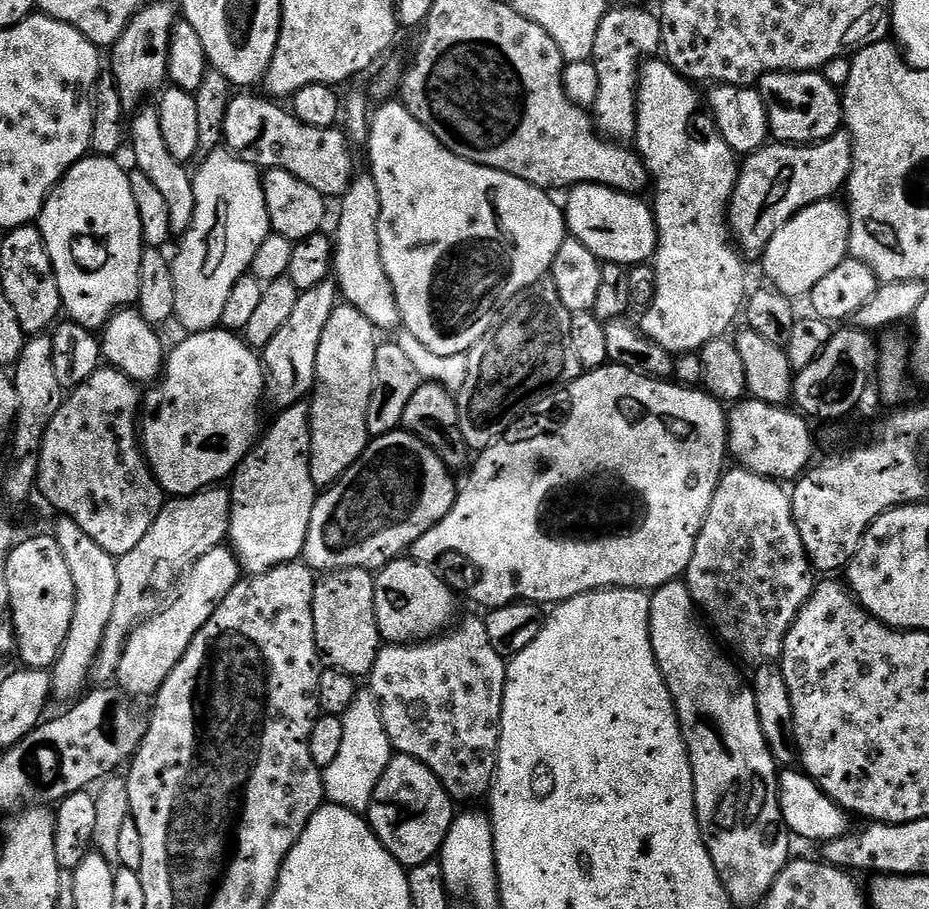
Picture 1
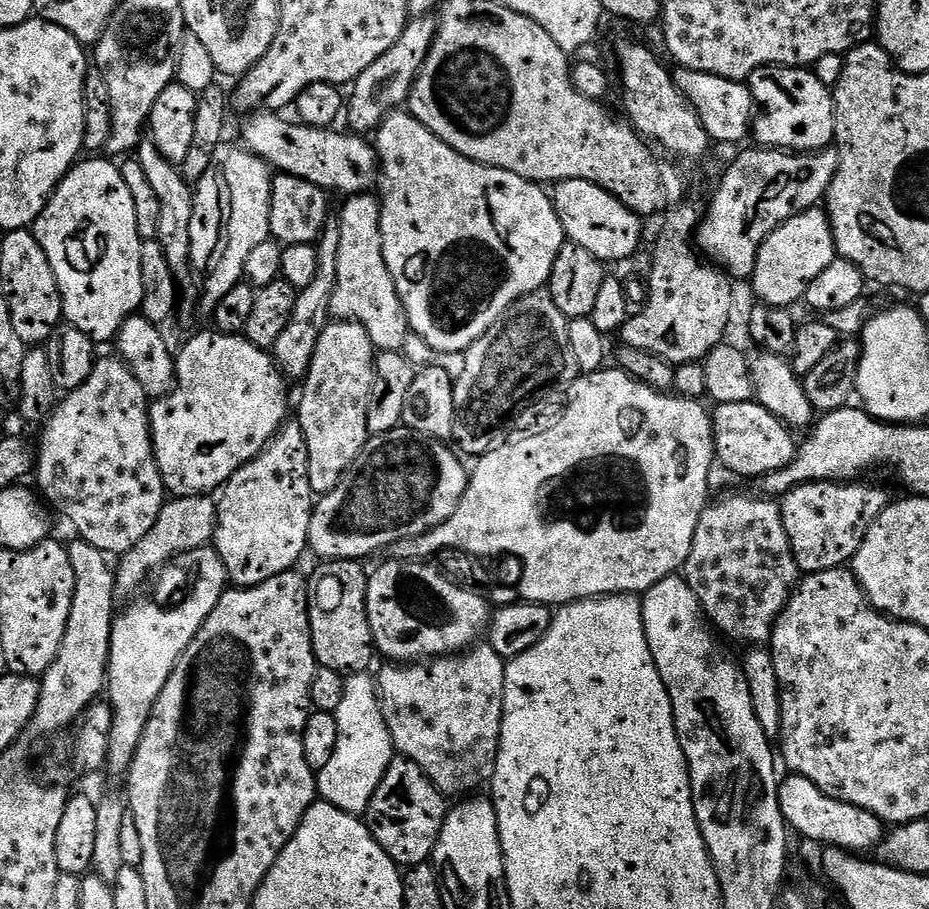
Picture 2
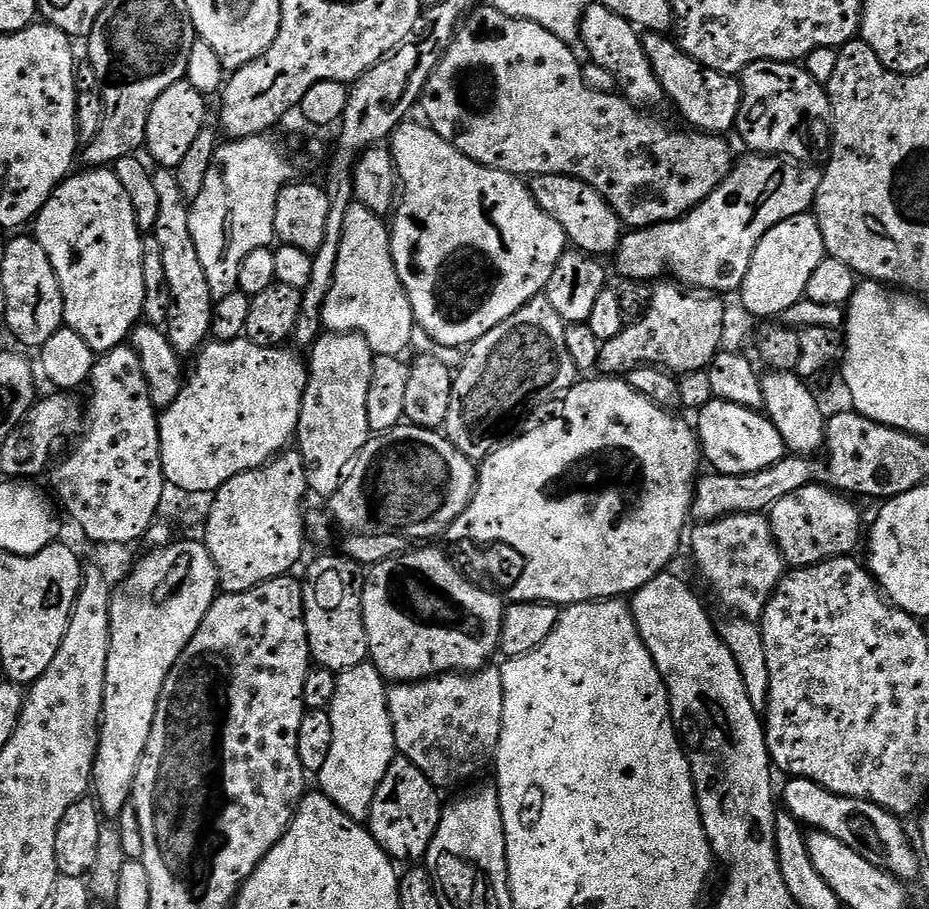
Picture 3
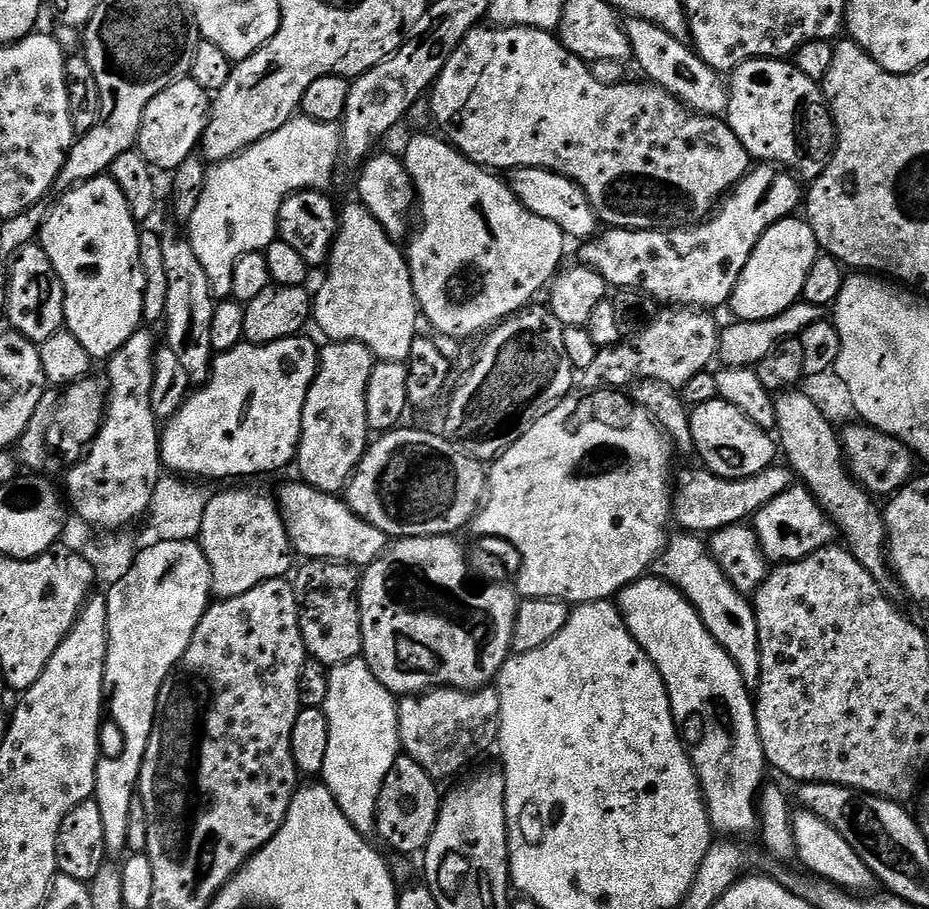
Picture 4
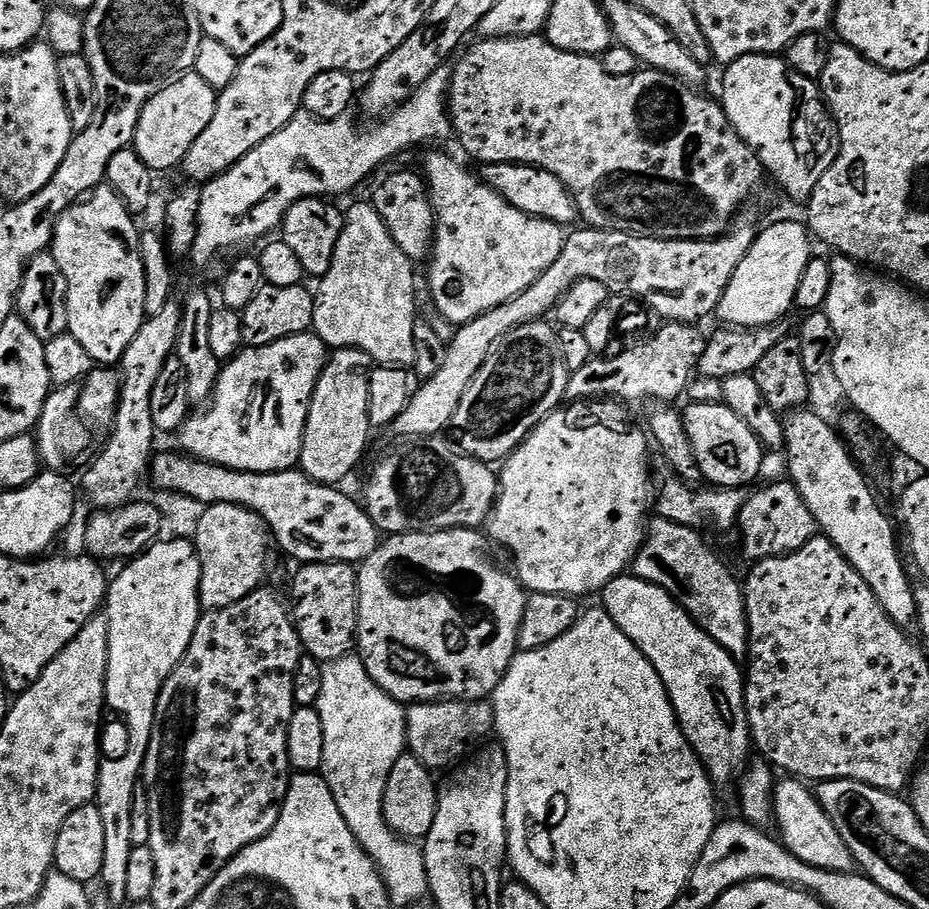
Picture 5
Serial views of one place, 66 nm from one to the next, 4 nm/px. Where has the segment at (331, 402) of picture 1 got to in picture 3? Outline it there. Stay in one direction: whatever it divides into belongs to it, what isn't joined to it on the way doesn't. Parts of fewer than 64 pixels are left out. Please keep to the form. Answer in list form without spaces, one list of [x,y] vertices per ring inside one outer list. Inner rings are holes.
[[[329,331],[316,339],[310,352],[312,357],[309,355],[306,360],[308,385],[302,398],[295,439],[306,466],[309,489],[324,498],[331,498],[339,490],[352,461],[370,439],[366,398],[370,398],[374,353],[366,338],[357,332]]]

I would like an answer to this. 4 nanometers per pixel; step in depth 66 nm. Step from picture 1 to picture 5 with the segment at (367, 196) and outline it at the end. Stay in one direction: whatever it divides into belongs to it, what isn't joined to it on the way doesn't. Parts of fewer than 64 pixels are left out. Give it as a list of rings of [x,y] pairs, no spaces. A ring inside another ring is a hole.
[[[364,202],[364,204],[354,205],[350,210],[347,209],[344,212],[344,229],[338,238],[338,246],[334,250],[334,262],[330,262],[330,270],[319,281],[320,289],[315,289],[314,292],[316,305],[314,306],[312,328],[316,335],[322,338],[322,342],[327,344],[329,349],[357,348],[370,354],[372,361],[380,366],[411,366],[414,362],[414,326],[418,319],[418,313],[416,313],[416,272],[412,268],[415,268],[413,261],[408,260],[406,254],[402,254],[402,250],[398,250],[390,230],[386,228],[386,222],[382,222],[378,210],[374,210],[371,203]]]

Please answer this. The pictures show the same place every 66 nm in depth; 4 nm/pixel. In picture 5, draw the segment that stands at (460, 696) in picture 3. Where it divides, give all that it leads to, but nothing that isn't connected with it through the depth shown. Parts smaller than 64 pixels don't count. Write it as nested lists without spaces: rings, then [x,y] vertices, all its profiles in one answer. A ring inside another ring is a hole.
[[[487,699],[437,700],[430,704],[414,704],[406,712],[406,748],[429,770],[451,769],[459,765],[473,749],[483,745],[488,735],[493,735],[495,722],[492,705]]]

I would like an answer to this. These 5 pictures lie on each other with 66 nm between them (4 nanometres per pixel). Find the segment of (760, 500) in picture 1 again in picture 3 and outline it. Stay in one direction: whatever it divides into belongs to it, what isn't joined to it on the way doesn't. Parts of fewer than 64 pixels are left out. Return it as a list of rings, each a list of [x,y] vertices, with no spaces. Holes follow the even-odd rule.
[[[759,512],[734,514],[720,520],[700,522],[695,527],[691,529],[690,540],[692,536],[692,556],[701,578],[729,608],[729,613],[759,621],[786,575],[784,555],[776,545],[771,519]]]

